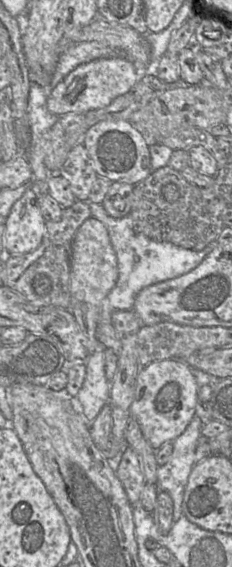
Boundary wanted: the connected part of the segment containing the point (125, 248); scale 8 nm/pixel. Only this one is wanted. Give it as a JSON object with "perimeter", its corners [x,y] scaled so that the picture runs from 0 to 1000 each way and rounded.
{"perimeter":[[[388,356],[384,365],[397,383],[461,402],[509,462],[509,492],[431,543],[427,570],[478,570],[478,556],[500,547],[578,547],[586,520],[612,510],[810,481],[918,439],[918,432],[897,432],[871,441],[823,441],[728,427],[659,423],[582,406],[560,381],[491,384],[418,358]]]}

